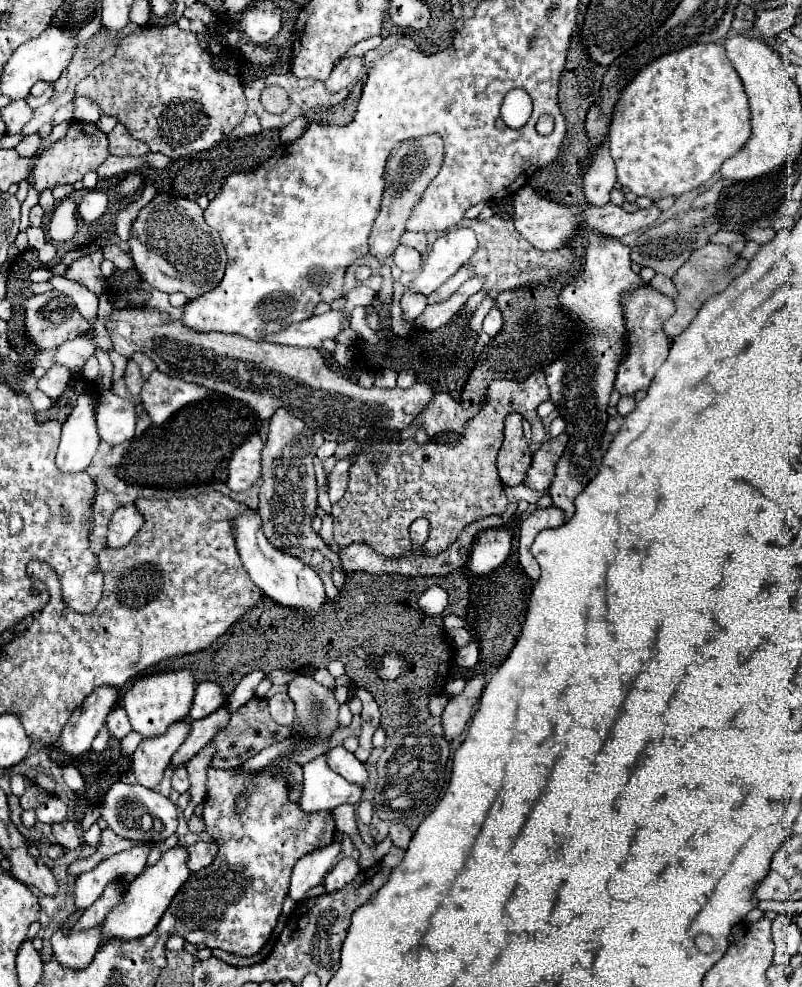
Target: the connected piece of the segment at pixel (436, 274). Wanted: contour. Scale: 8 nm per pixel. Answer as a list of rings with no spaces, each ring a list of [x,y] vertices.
[[[453,229],[445,233],[433,243],[427,263],[411,285],[423,295],[433,293],[469,261],[477,247],[477,237],[471,229]]]

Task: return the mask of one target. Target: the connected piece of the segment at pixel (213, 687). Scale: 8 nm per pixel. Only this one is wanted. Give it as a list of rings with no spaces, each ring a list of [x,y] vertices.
[[[203,681],[195,689],[195,701],[189,711],[191,719],[203,719],[211,713],[215,713],[219,707],[223,707],[225,695],[221,693],[221,687],[213,681]]]

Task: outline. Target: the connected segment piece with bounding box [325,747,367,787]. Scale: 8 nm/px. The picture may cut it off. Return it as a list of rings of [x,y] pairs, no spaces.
[[[333,747],[325,753],[325,757],[327,757],[327,765],[331,771],[339,773],[341,777],[345,777],[351,783],[365,787],[367,771],[365,771],[363,763],[353,753],[349,753],[345,747]]]

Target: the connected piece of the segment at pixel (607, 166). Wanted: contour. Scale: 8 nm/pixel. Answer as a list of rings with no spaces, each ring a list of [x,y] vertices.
[[[601,143],[591,153],[583,175],[583,189],[587,193],[587,201],[591,205],[609,203],[609,193],[613,187],[615,187],[615,165],[609,155],[609,147]]]

